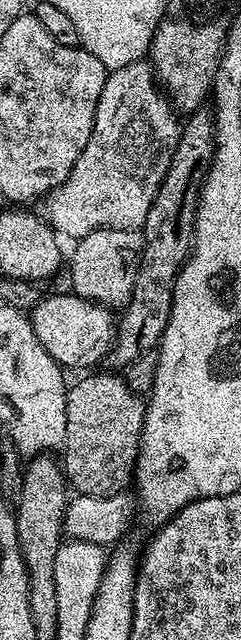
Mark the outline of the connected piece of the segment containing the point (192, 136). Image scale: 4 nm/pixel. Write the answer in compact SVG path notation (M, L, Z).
M202 109L200 111L194 111L184 120L181 136L179 137L179 145L175 149L175 157L171 161L171 165L167 169L167 177L163 177L163 185L159 185L159 193L155 193L155 201L151 201L151 209L147 213L147 221L143 228L143 238L145 240L145 248L141 251L141 264L137 270L137 276L135 277L135 289L131 293L128 303L125 304L123 310L119 315L119 322L115 327L115 334L113 336L113 347L110 349L107 359L108 362L113 362L117 369L124 369L134 363L139 357L143 357L143 353L153 351L158 346L163 337L163 333L167 329L167 321L171 317L171 301L173 300L173 290L175 289L175 281L177 280L177 274L181 272L181 266L189 258L189 253L193 249L193 226L197 220L197 202L201 200L201 186L205 183L205 178L209 172L209 166L213 164L213 112L209 109Z

